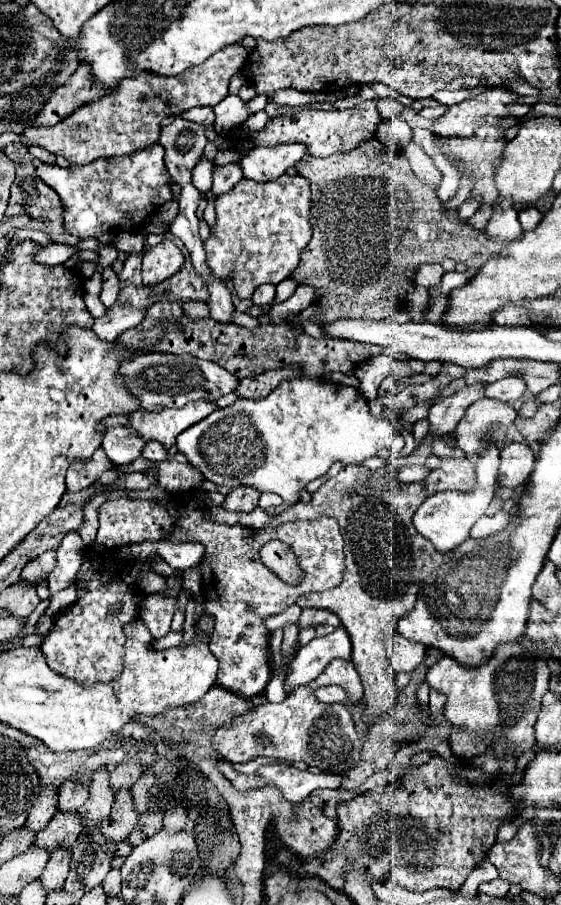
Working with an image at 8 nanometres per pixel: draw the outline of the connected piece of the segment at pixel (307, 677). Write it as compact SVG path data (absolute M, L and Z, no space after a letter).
M337 628L329 636L313 638L309 644L301 646L297 656L291 660L289 672L283 682L285 694L291 694L297 686L313 682L333 658L349 658L349 656L351 656L351 640L343 628Z

